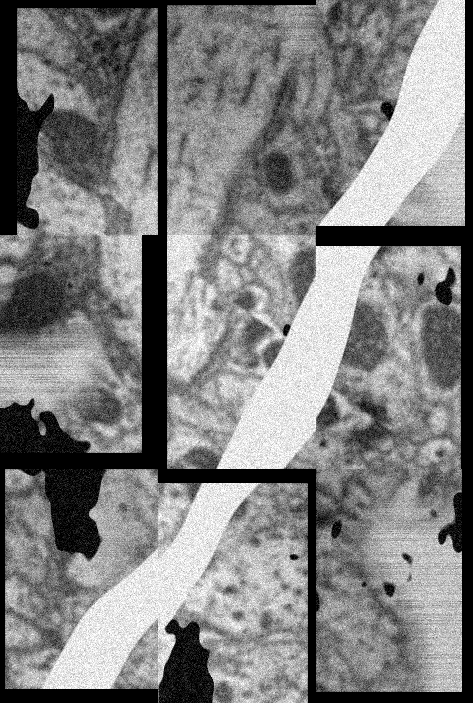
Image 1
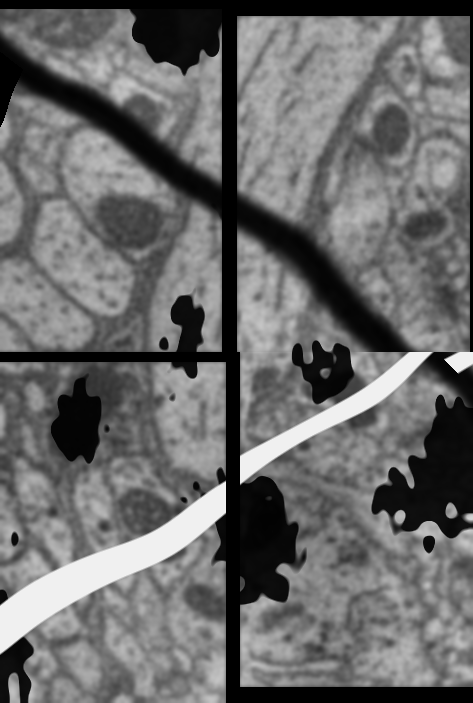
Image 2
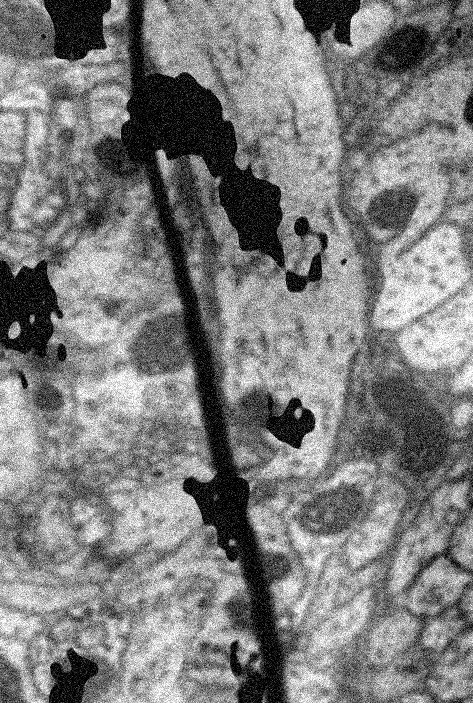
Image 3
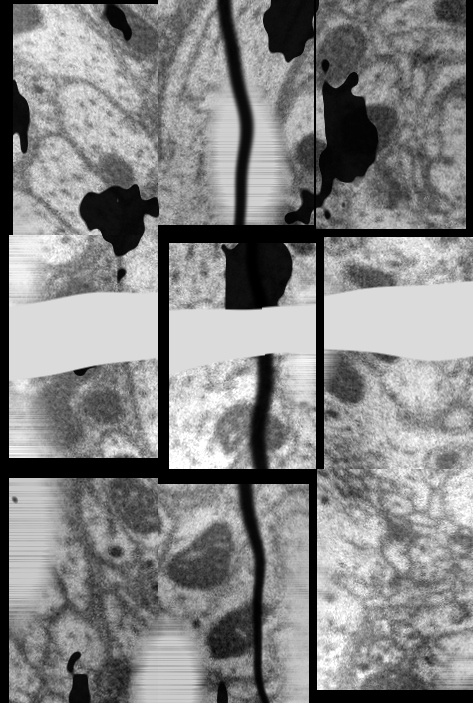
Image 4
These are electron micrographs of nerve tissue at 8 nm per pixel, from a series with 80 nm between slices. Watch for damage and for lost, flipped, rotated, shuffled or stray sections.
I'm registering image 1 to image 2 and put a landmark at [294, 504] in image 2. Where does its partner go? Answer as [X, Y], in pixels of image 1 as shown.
[265, 496]

